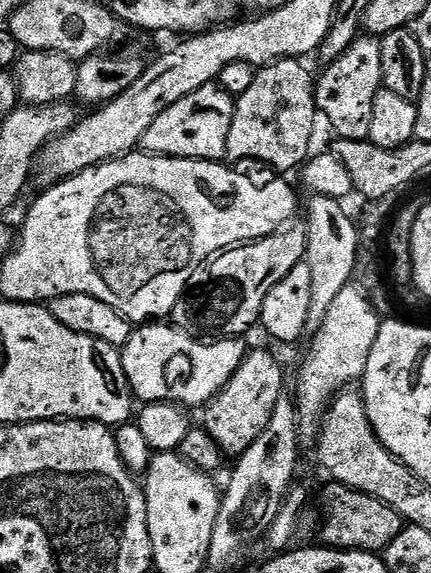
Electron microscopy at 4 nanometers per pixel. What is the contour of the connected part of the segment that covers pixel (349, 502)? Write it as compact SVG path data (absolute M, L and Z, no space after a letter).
M328 482L324 488L324 493L320 496L320 512L324 517L320 520L320 540L321 545L329 548L339 548L341 550L351 550L353 553L371 552L373 554L383 553L386 546L390 546L390 542L394 542L394 538L398 538L398 534L402 534L402 530L406 526L406 521L398 512L387 505L386 502L380 501L370 494L359 492L356 489L348 488L344 484Z

